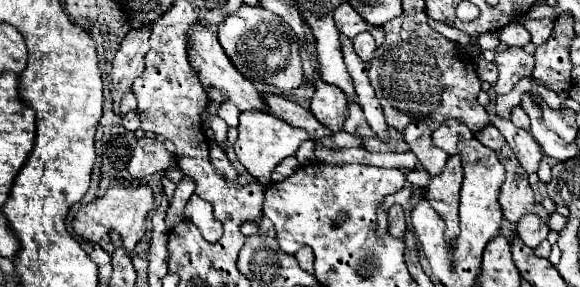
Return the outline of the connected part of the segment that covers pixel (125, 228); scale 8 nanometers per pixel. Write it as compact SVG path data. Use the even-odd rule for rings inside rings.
M113 186L107 190L107 194L103 198L97 198L95 202L81 206L75 220L73 220L73 230L75 234L79 234L81 238L103 246L109 254L113 252L113 244L111 238L107 238L107 234L111 230L117 230L123 236L125 242L125 252L131 254L135 250L135 246L143 240L145 236L145 218L149 214L149 210L153 210L153 190L149 186Z

